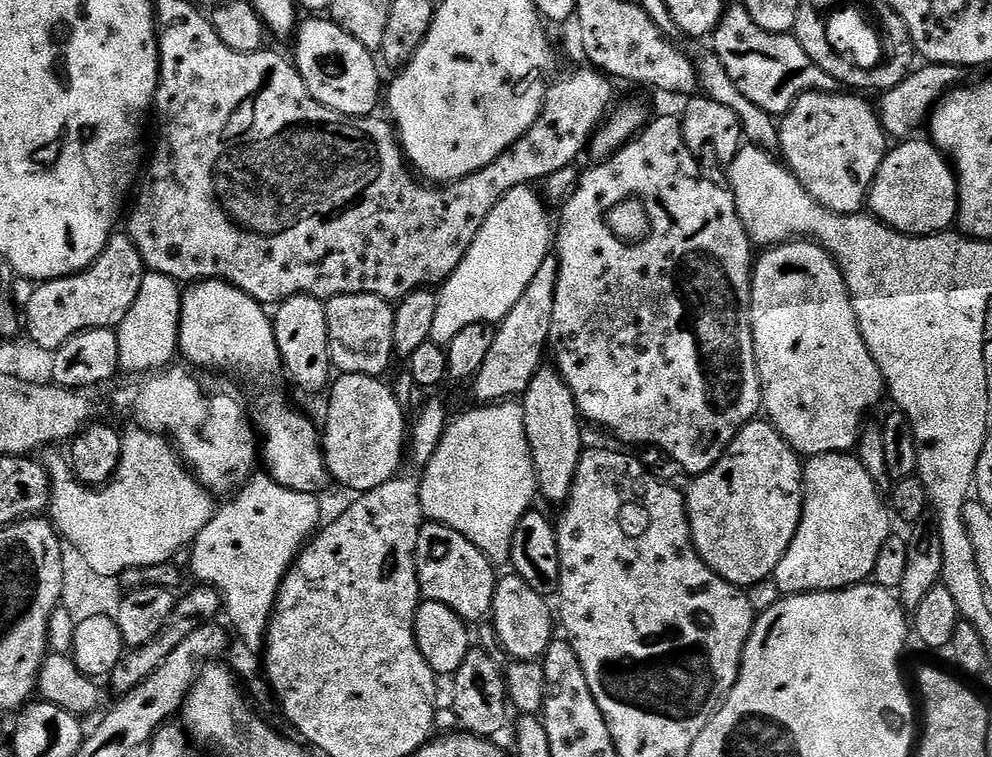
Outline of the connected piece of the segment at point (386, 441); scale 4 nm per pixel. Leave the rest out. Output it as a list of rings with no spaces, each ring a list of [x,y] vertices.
[[[366,374],[337,375],[331,381],[328,396],[328,417],[322,424],[322,447],[324,461],[337,485],[349,488],[352,494],[369,492],[390,482],[401,471],[400,463],[406,460],[406,420],[404,408],[383,379]]]

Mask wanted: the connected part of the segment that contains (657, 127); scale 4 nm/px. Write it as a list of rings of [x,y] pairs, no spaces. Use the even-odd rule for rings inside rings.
[[[674,115],[660,116],[649,119],[645,128],[634,139],[626,142],[608,160],[601,160],[591,165],[580,176],[572,197],[560,208],[560,224],[554,228],[554,255],[560,261],[558,270],[558,286],[554,290],[554,322],[550,322],[550,338],[548,348],[554,361],[554,367],[560,377],[570,386],[570,394],[574,394],[576,405],[581,417],[608,432],[613,432],[624,444],[653,444],[661,448],[674,463],[689,472],[689,477],[701,476],[710,470],[722,458],[722,454],[734,442],[734,438],[751,420],[757,419],[762,408],[760,395],[760,379],[758,366],[754,358],[754,338],[752,337],[752,269],[754,267],[754,245],[748,239],[746,230],[738,218],[736,203],[731,191],[723,183],[715,184],[710,177],[704,176],[701,161],[686,146],[683,134],[680,133],[680,121]],[[596,192],[642,192],[654,194],[654,204],[650,206],[654,232],[640,248],[622,248],[616,242],[598,242],[598,240],[614,240],[612,234],[594,234],[594,222],[598,206],[592,202],[600,202]]]

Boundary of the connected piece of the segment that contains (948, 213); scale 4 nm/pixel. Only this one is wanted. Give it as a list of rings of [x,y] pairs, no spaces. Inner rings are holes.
[[[908,138],[891,149],[868,192],[867,211],[903,236],[936,236],[956,224],[960,209],[955,171],[931,139]]]

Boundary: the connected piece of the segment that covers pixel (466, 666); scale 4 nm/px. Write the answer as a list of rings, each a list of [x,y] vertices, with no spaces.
[[[474,646],[466,654],[462,666],[458,666],[455,676],[451,677],[452,712],[465,733],[485,738],[496,735],[508,724],[510,701],[508,699],[508,682],[503,667],[493,663],[486,650]]]

